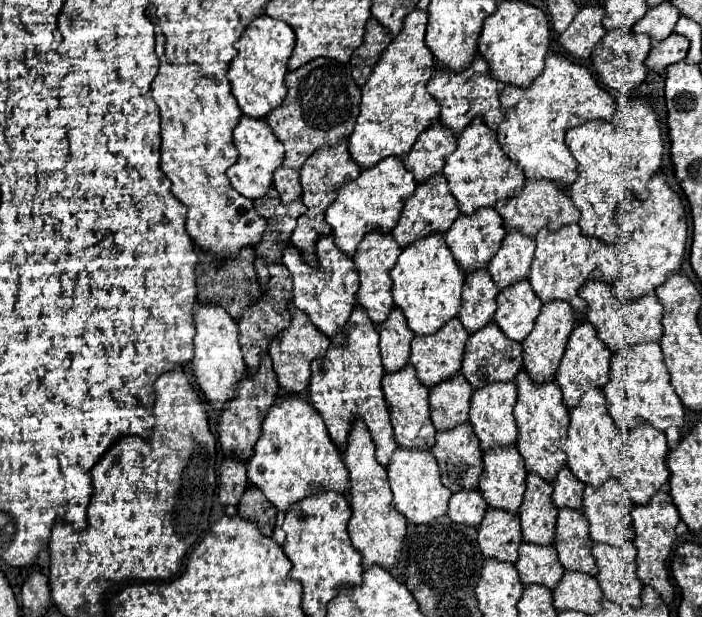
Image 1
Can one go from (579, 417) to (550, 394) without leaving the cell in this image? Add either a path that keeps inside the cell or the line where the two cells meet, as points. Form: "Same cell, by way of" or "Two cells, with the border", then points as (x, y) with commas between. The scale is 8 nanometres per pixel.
Two cells, with the border (567, 466), (567, 457), (564, 451), (562, 451), (562, 445), (566, 442), (567, 439), (567, 430), (570, 424), (570, 410)

